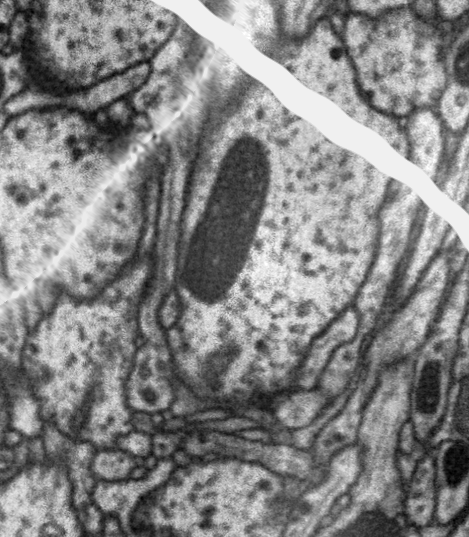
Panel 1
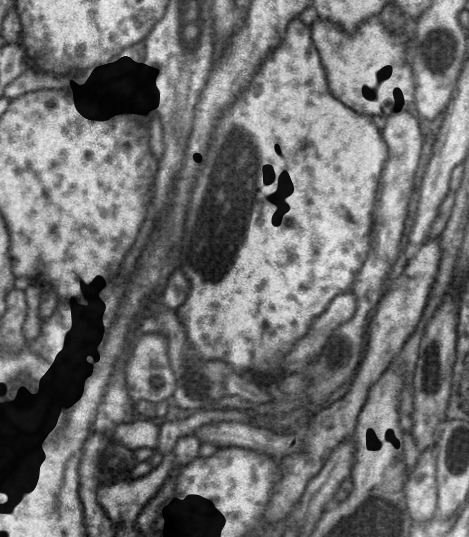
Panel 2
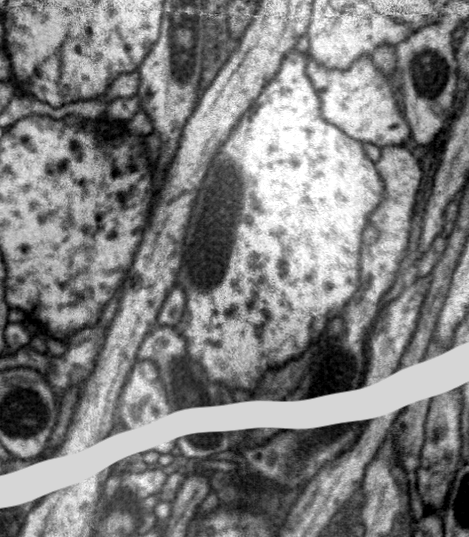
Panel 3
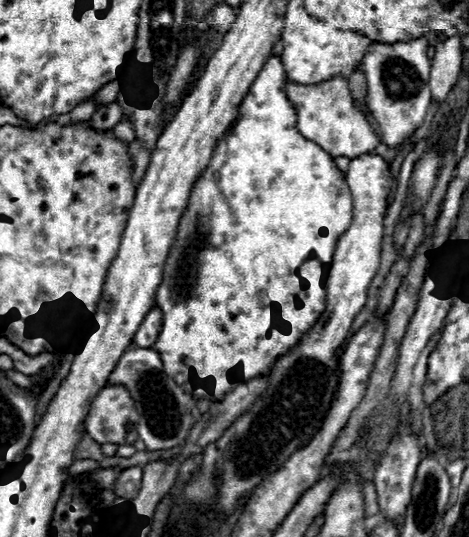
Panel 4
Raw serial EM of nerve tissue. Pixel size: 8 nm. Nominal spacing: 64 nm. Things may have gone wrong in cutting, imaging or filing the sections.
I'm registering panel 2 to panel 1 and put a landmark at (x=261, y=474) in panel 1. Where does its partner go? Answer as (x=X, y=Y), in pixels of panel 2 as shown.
(x=266, y=461)

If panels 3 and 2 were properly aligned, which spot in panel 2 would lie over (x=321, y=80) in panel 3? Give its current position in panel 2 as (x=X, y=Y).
(x=328, y=51)

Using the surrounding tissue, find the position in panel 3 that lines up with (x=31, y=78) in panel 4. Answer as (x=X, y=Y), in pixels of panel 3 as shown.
(x=54, y=66)

